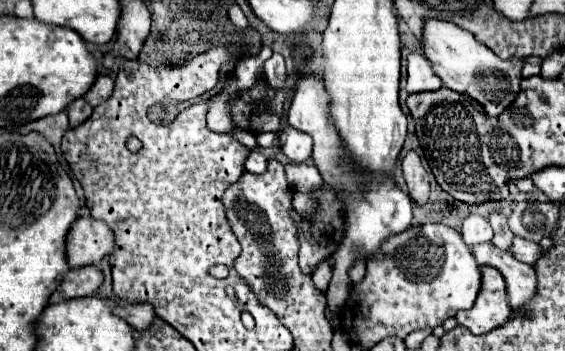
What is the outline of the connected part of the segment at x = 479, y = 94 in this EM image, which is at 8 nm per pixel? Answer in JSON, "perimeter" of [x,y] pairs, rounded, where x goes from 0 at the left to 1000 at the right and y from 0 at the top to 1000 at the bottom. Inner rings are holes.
{"perimeter":[[[758,57],[750,68],[750,154],[761,171],[768,205],[782,222],[786,245],[825,268],[850,291],[864,330],[885,330],[920,268],[920,199],[924,171],[885,171],[867,137],[850,125],[828,85],[800,74],[800,63]]]}

